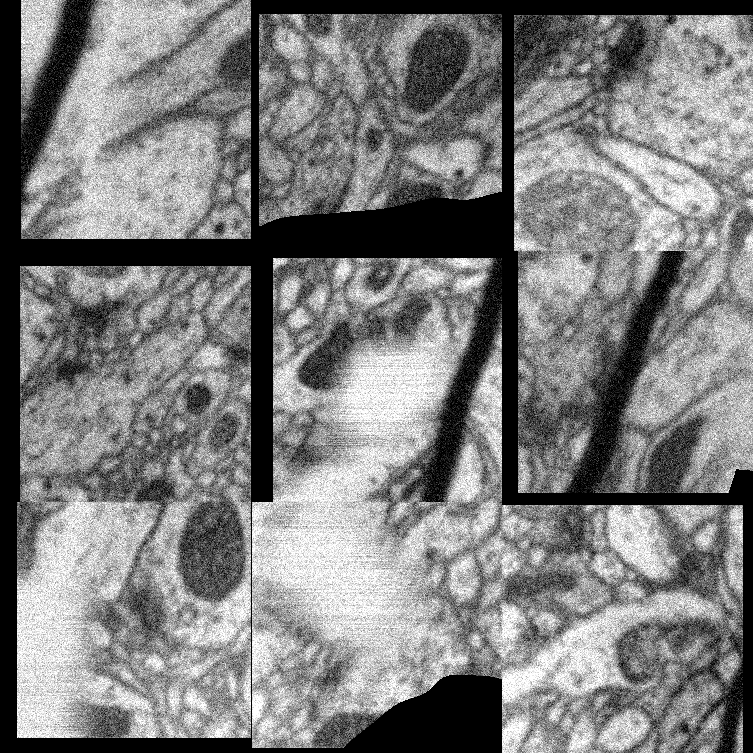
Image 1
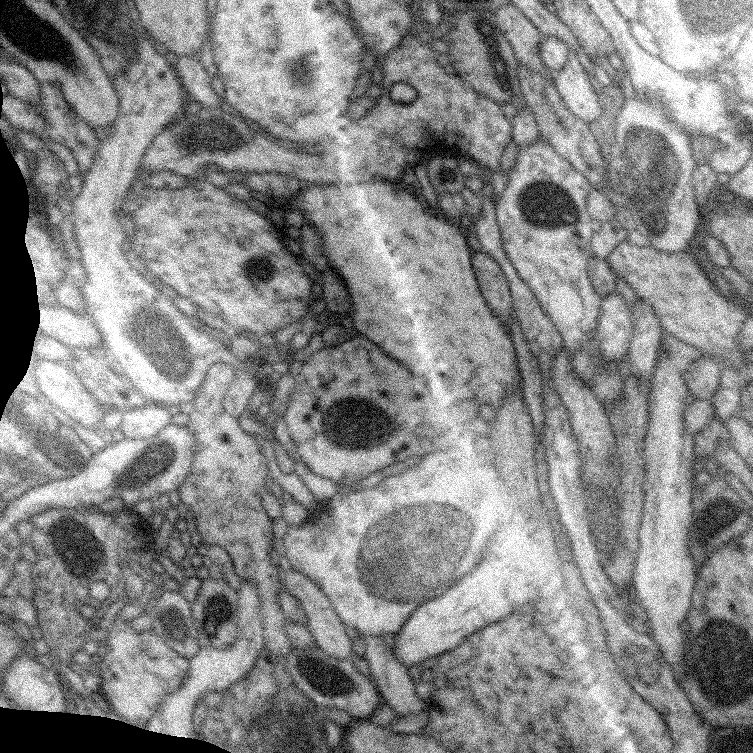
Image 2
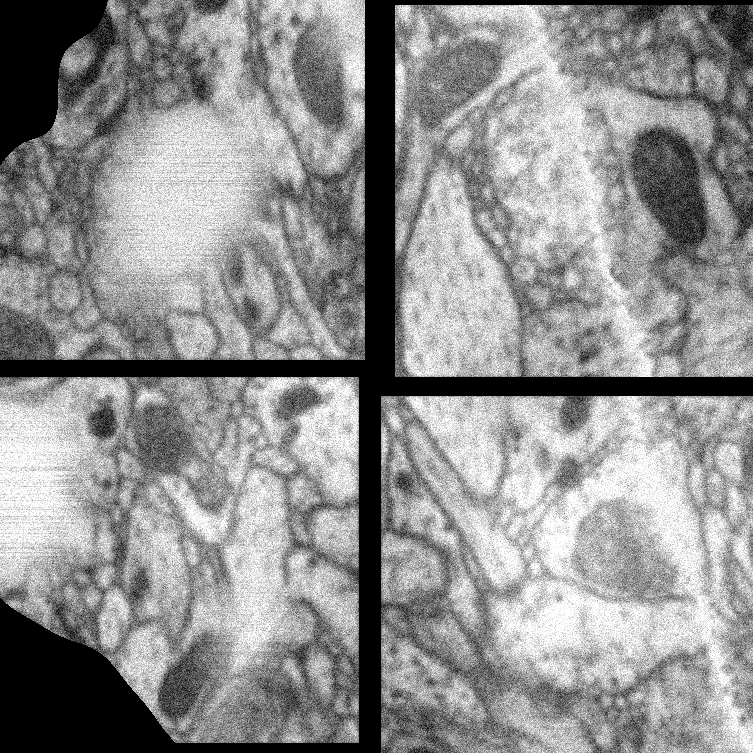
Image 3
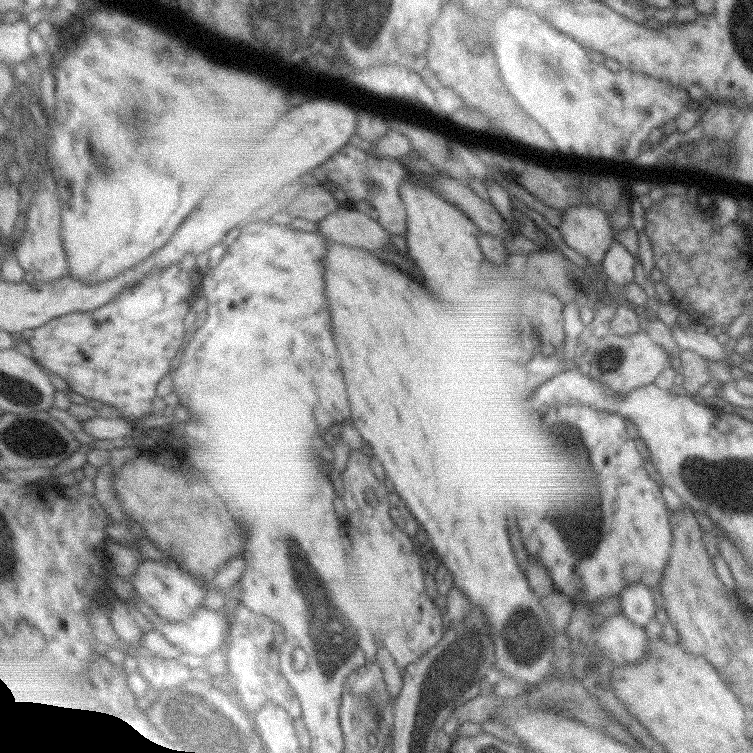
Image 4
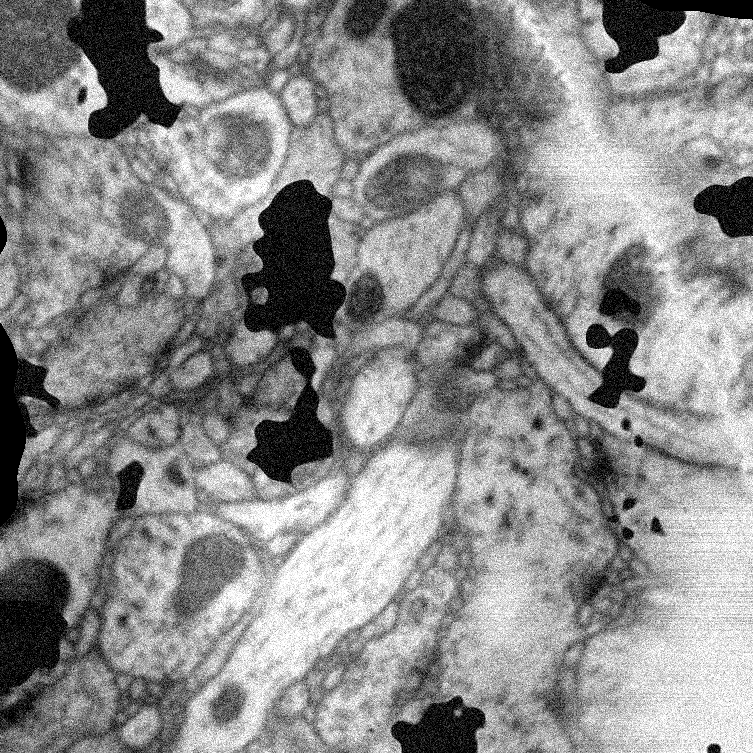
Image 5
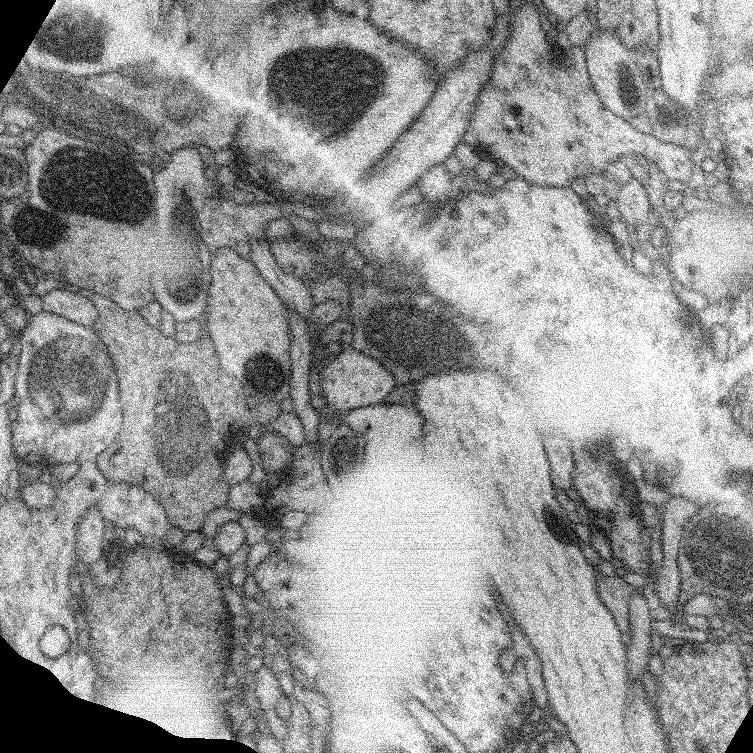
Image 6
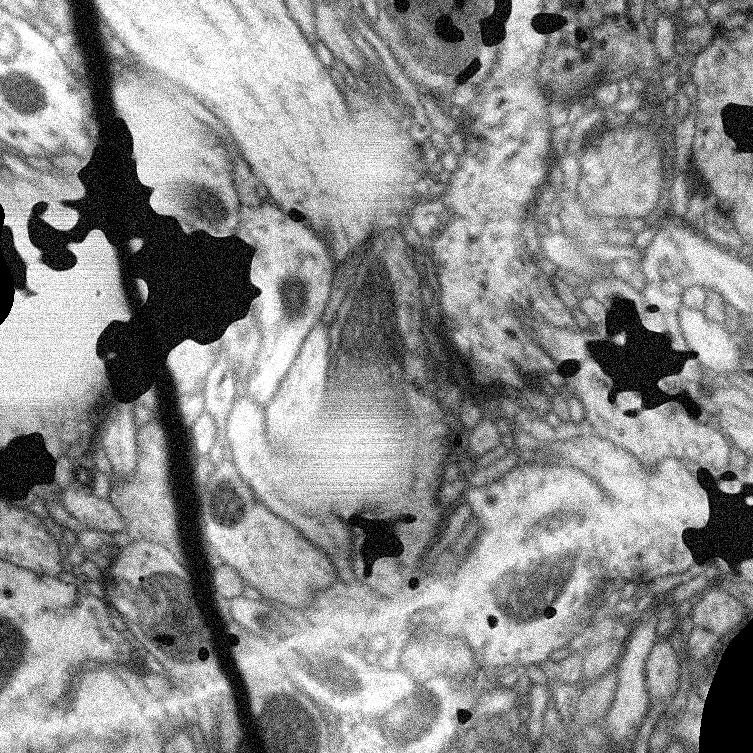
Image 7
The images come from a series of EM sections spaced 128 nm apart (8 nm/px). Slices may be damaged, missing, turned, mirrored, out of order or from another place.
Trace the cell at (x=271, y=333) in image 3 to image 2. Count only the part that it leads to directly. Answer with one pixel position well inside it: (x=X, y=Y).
(x=448, y=117)

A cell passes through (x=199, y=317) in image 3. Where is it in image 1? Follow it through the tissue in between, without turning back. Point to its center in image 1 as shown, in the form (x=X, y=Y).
(x=630, y=728)

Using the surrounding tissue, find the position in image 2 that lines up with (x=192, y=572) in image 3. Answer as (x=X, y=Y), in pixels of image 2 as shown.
(x=724, y=261)

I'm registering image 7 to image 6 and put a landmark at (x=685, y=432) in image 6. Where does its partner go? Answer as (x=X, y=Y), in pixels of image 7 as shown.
(x=503, y=118)

